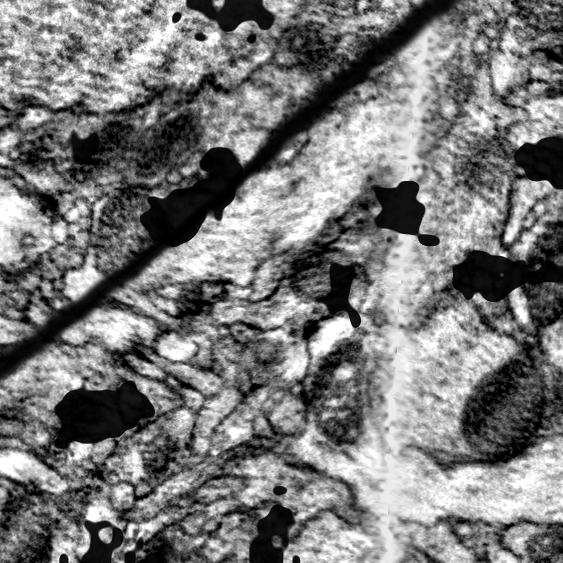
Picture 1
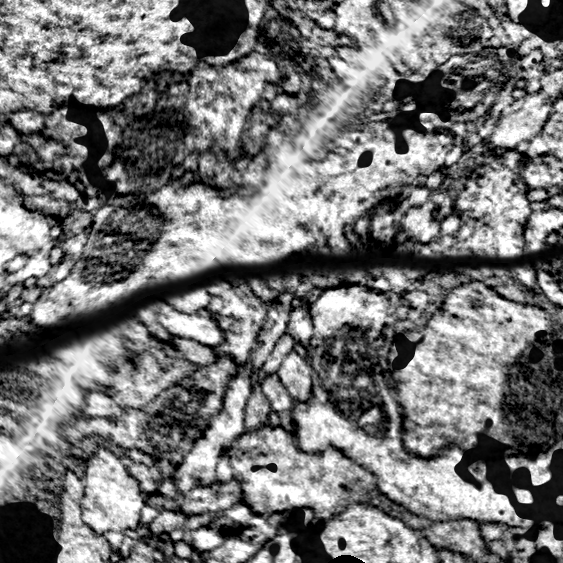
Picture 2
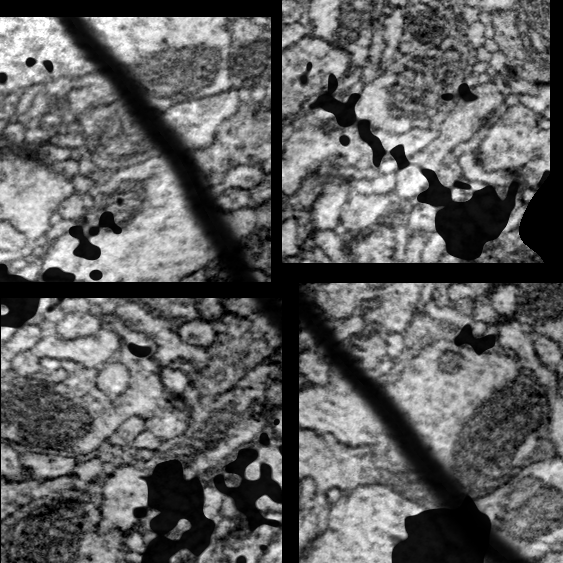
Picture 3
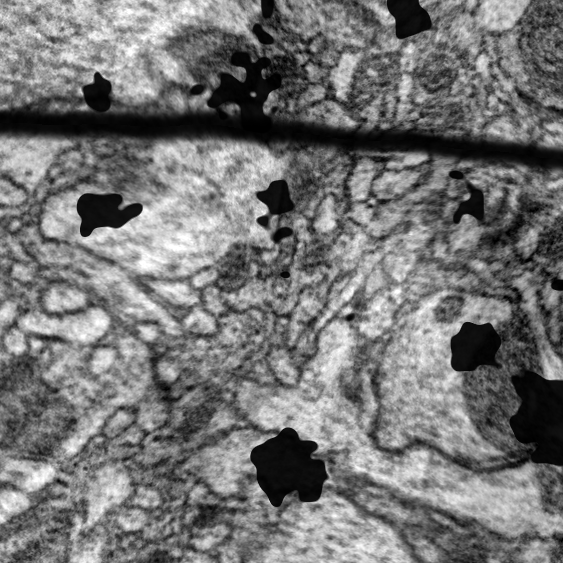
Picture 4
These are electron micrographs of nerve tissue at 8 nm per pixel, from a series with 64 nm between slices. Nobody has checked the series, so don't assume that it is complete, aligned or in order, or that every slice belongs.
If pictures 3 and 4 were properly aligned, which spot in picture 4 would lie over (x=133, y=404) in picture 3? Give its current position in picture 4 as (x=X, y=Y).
(x=120, y=396)

